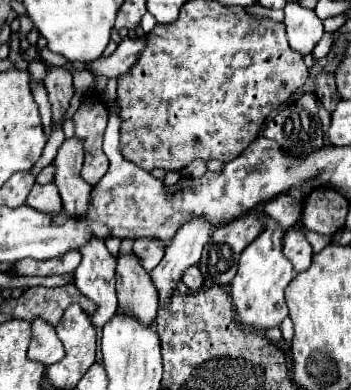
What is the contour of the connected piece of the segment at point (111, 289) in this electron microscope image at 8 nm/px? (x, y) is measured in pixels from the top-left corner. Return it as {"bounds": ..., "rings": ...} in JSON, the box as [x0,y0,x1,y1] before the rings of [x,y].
{"bounds":[73,241,117,327],"rings":[[[91,241],[81,249],[83,261],[73,273],[79,291],[95,303],[91,321],[95,327],[103,327],[117,313],[115,295],[115,265],[117,259],[107,251],[103,241]]]}

